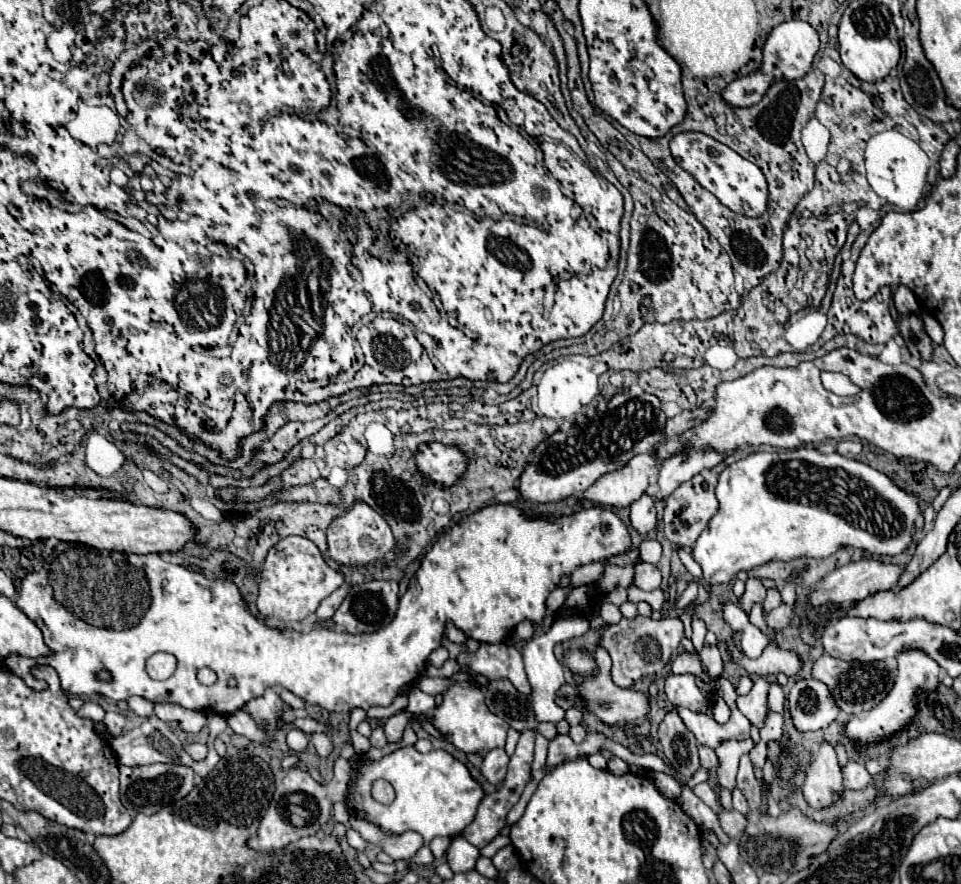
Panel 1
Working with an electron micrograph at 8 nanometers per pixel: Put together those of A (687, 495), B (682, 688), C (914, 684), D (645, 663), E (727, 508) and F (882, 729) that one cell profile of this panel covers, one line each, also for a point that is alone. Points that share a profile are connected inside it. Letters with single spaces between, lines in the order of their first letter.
A
B
C F
D
E

